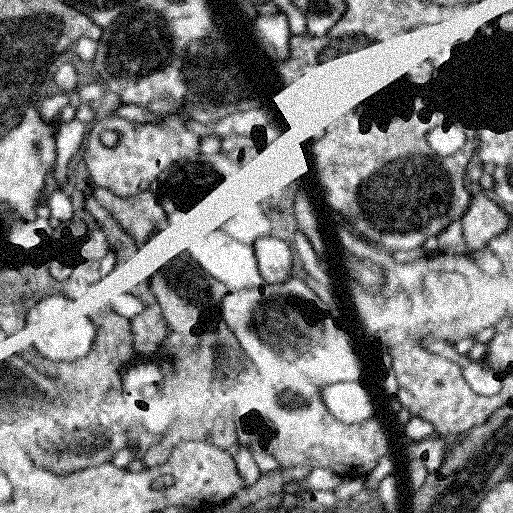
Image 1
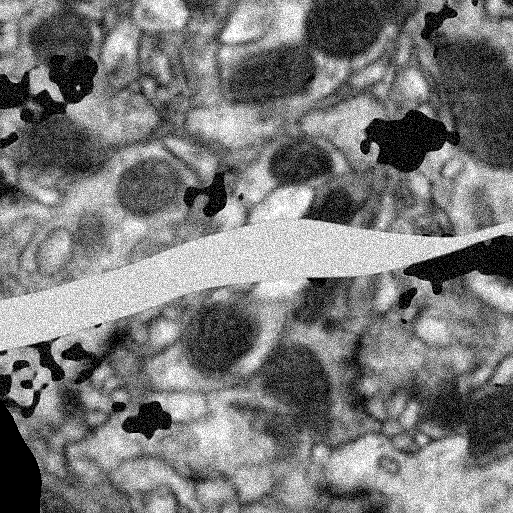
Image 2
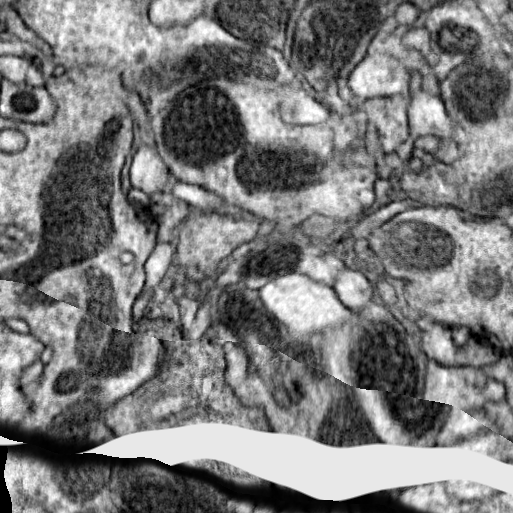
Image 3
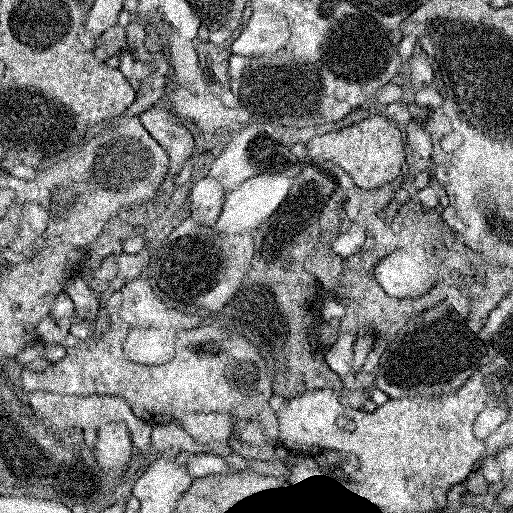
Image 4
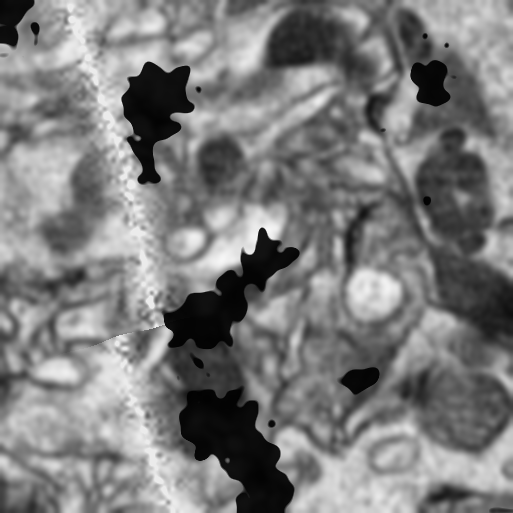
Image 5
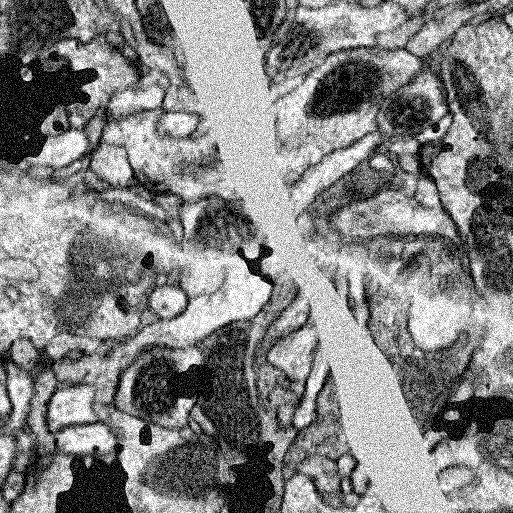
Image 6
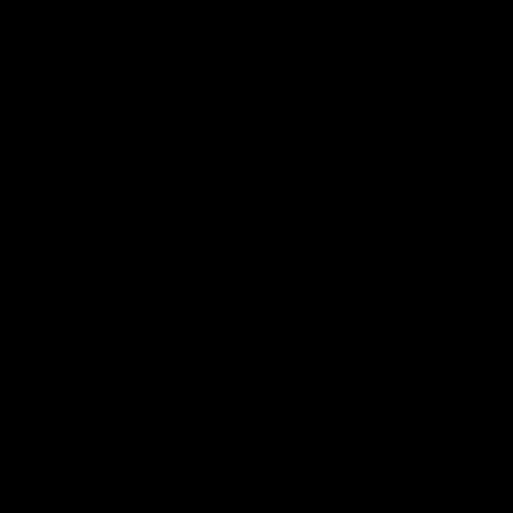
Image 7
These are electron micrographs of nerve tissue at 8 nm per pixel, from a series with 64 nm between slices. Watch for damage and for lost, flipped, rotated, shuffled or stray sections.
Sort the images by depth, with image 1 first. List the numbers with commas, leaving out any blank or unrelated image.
1, 4, 2, 3, 5, 6

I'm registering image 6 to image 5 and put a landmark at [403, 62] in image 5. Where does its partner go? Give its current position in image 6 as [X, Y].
[454, 107]

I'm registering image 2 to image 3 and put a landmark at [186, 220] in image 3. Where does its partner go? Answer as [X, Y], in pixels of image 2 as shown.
[372, 101]

